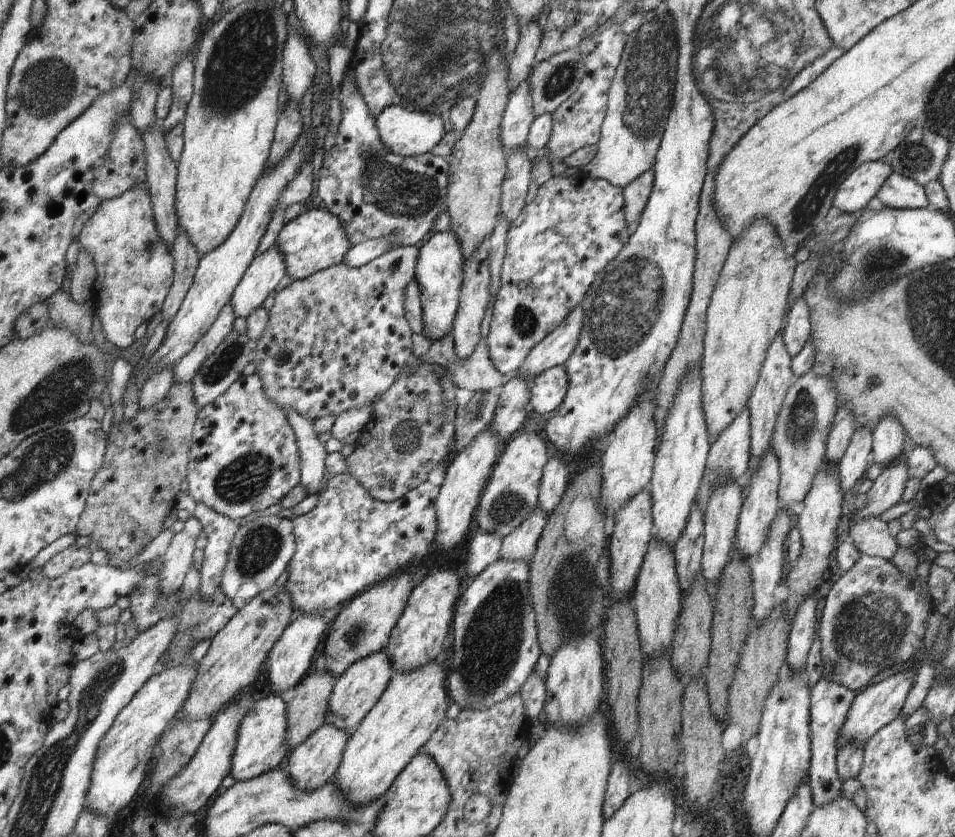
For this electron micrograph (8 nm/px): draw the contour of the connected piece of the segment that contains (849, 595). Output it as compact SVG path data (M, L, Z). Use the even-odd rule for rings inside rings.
M861 555L854 566L833 583L826 596L818 626L823 662L822 677L856 692L858 688L865 688L878 672L910 662L916 651L923 646L929 614L934 610L933 600L927 591L926 577L922 577L922 580L924 581L913 581L894 566L892 561Z

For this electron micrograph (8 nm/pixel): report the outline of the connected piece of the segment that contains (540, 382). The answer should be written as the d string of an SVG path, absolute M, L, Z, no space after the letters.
M558 365L533 378L530 384L530 402L533 410L540 414L554 412L567 393L569 378L564 365Z

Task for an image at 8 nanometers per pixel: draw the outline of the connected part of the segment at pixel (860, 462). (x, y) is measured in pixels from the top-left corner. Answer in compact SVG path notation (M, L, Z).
M856 429L852 435L844 456L836 465L839 472L839 485L843 493L859 485L862 476L867 472L872 441L873 433L866 429Z

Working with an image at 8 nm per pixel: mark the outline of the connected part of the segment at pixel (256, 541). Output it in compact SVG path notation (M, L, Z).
M278 515L260 517L239 527L228 551L228 560L221 578L221 591L238 610L274 586L280 574L287 570L296 548L293 528L293 520Z

